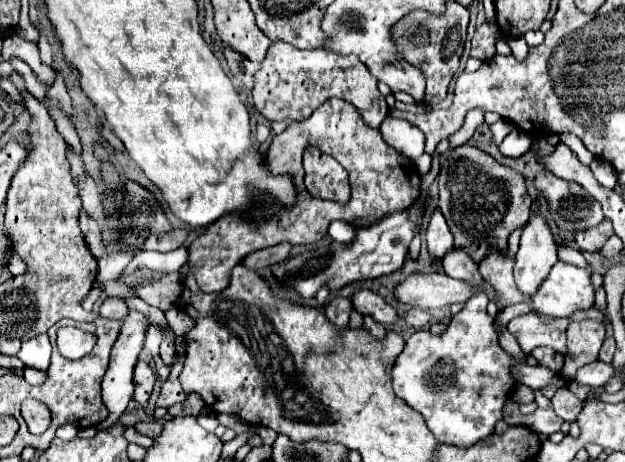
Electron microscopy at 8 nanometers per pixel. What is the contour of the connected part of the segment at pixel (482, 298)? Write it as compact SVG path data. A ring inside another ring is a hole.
M475 294L465 302L463 310L453 316L443 334L431 334L427 328L417 330L405 344L397 362L389 368L393 392L405 400L423 418L431 434L441 444L451 446L473 446L481 438L495 432L495 424L503 420L503 406L509 400L509 392L517 382L509 378L509 366L513 366L511 356L499 346L499 336L493 328L493 318L487 314L489 298L485 294Z

